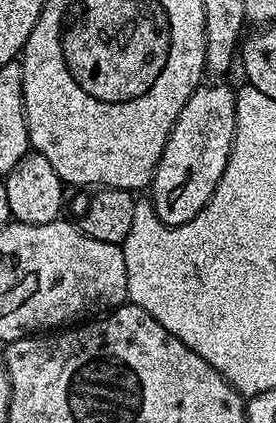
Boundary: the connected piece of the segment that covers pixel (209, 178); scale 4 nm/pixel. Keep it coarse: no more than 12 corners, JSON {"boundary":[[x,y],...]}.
{"boundary":[[198,85],[151,182],[165,225],[203,211],[227,167],[237,94]]}

